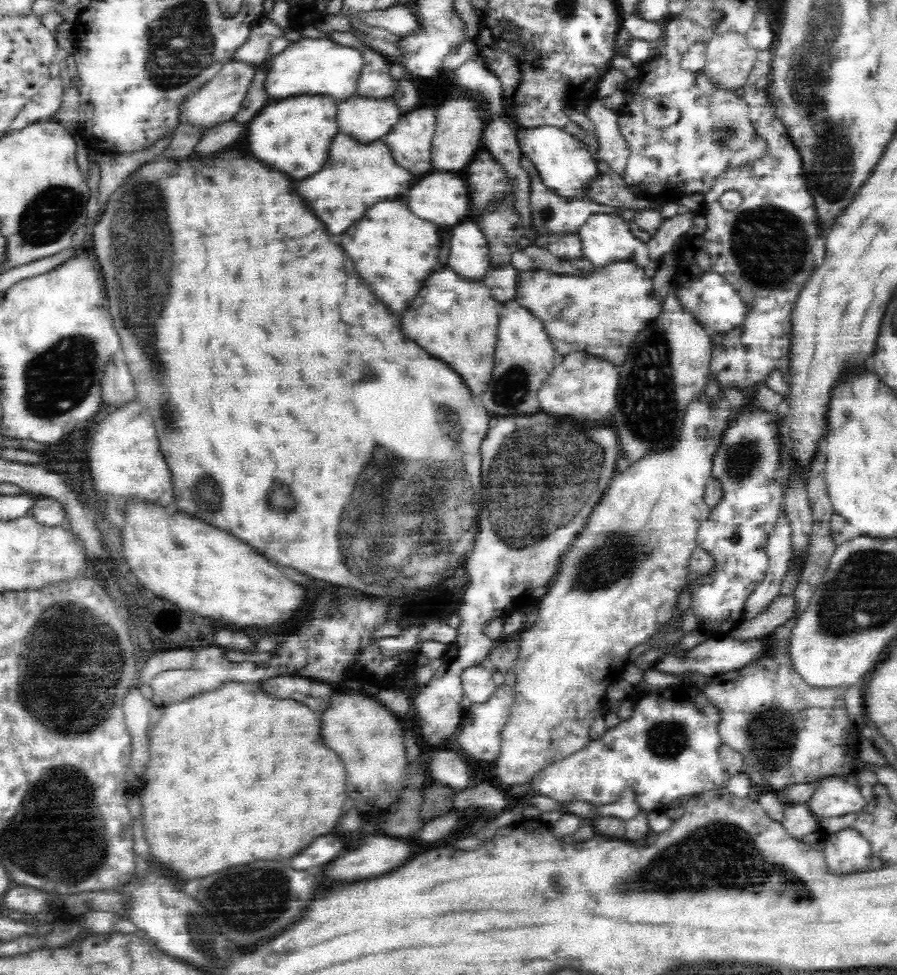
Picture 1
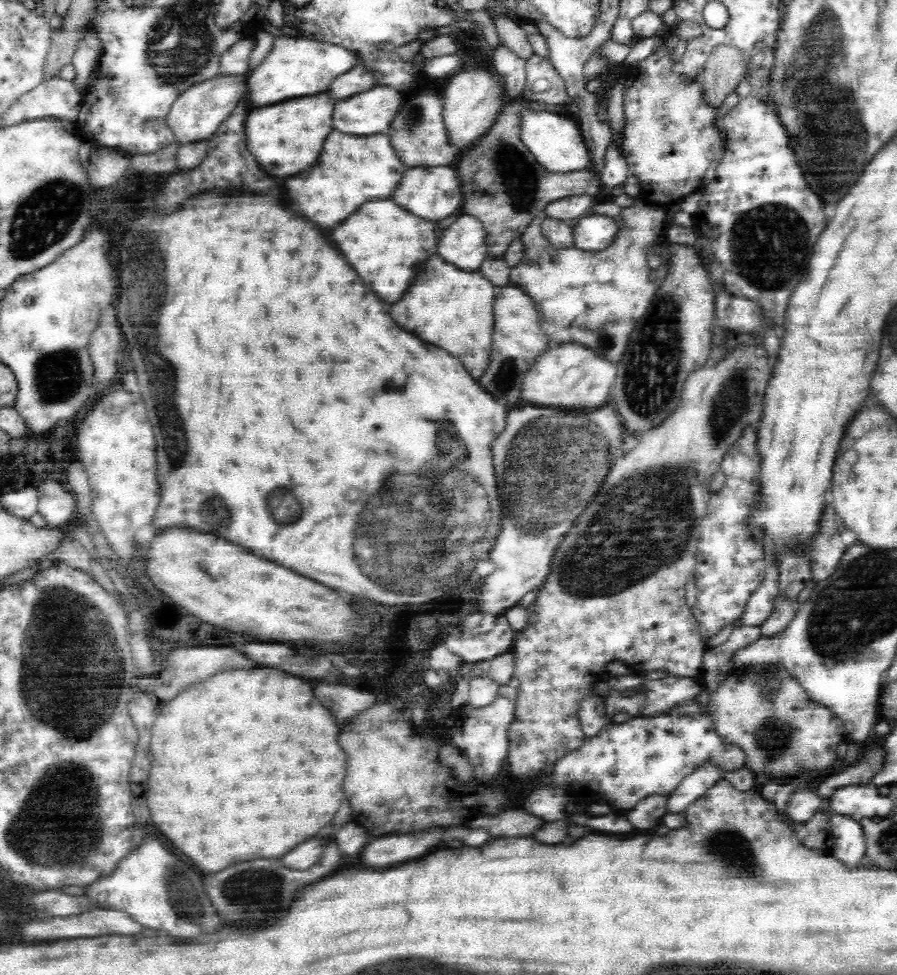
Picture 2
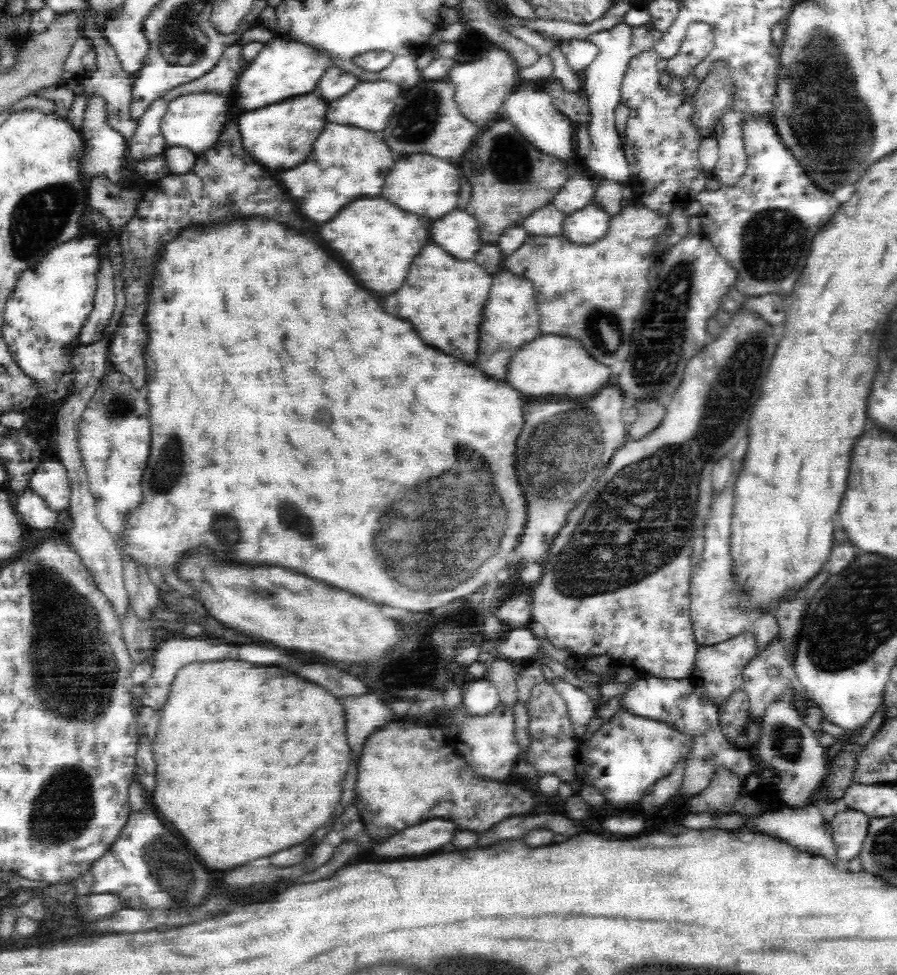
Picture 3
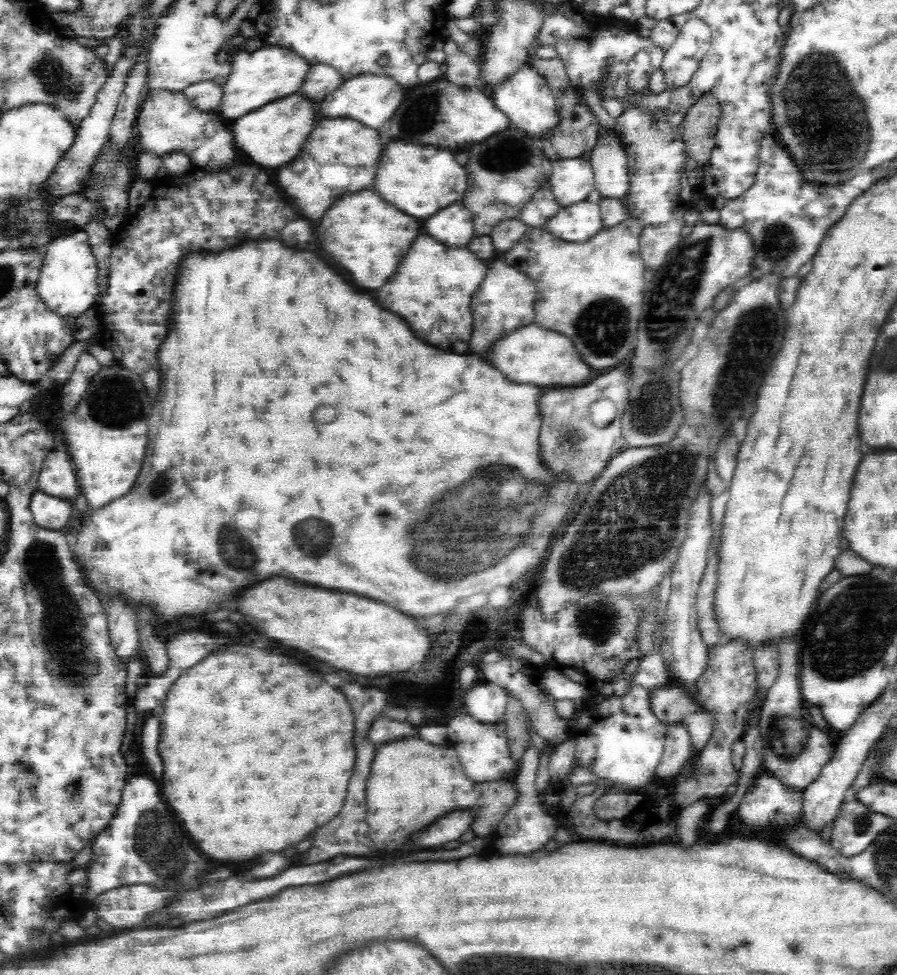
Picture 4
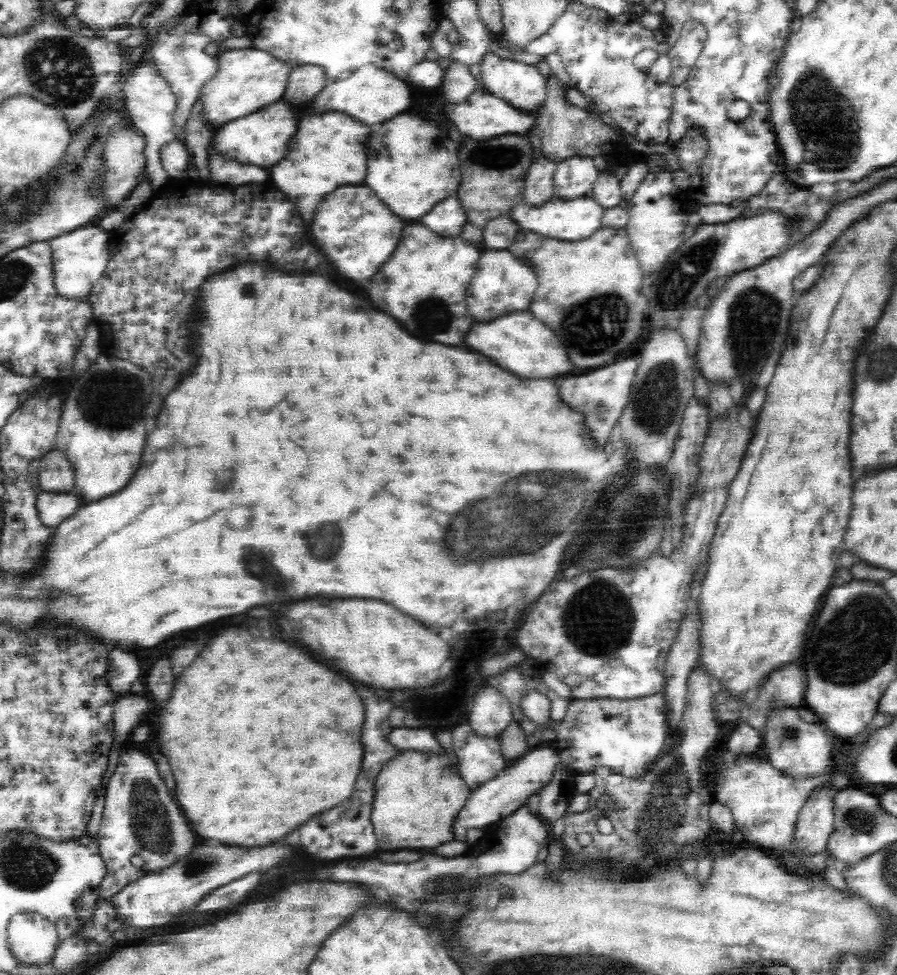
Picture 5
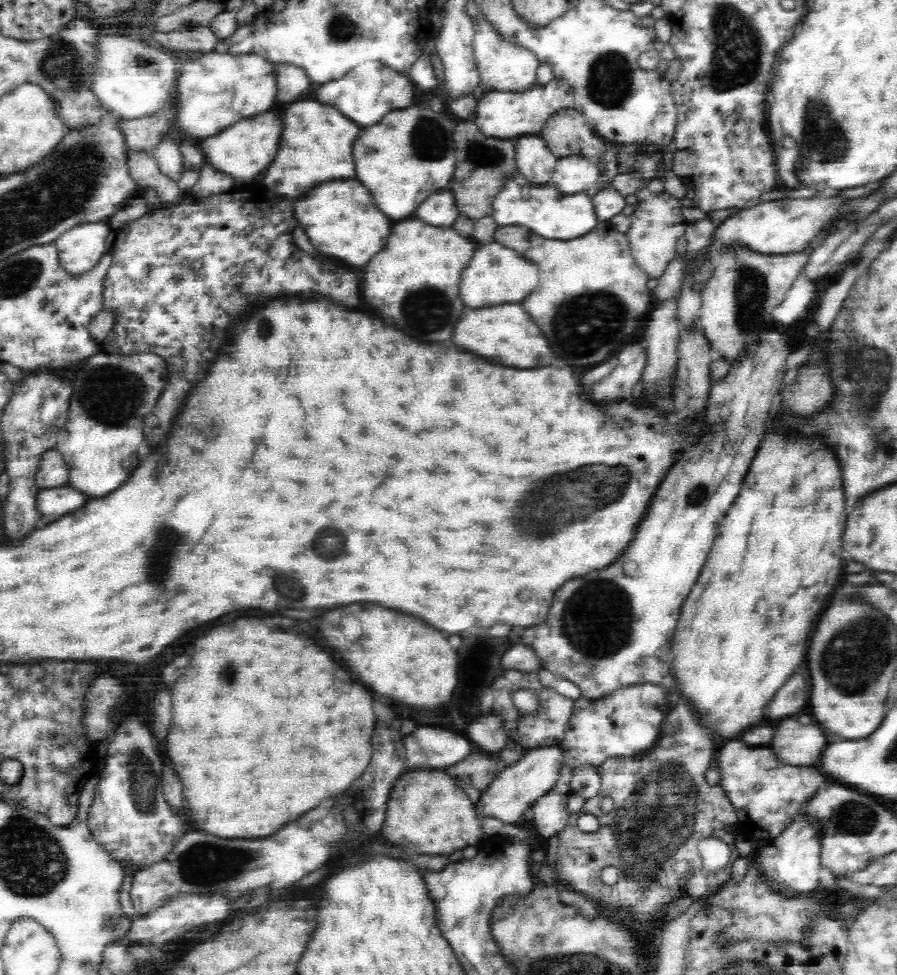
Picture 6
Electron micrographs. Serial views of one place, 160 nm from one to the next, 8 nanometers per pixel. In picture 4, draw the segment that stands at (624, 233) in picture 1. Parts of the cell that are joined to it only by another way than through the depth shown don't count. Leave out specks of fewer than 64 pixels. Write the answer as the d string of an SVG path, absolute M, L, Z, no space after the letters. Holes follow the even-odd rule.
M587 198L568 206L561 206L542 226L546 232L568 242L587 241L602 227L599 203L592 203Z

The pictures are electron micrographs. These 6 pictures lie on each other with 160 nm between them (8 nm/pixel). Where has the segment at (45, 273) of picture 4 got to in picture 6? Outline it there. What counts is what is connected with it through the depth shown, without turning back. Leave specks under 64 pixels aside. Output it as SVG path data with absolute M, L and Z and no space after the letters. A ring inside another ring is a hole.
M108 222L80 224L70 228L55 240L59 248L60 264L76 275L86 272L108 252L105 244L111 231L114 229Z

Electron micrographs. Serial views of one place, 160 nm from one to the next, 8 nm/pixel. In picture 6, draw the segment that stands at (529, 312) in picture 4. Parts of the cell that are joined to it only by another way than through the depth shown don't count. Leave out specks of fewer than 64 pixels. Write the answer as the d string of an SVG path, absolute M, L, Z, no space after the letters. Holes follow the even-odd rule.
M492 241L473 250L466 270L460 274L460 298L470 308L486 308L488 304L520 302L538 284L538 268L525 258L520 258L512 248Z

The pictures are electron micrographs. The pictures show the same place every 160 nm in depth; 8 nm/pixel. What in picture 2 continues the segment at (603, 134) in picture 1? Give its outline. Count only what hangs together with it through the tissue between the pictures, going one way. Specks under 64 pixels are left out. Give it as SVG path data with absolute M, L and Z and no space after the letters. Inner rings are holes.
M613 140L608 144L608 150L604 154L604 168L601 170L602 195L609 199L610 192L616 186L622 186L630 176L628 161L623 157L620 146Z

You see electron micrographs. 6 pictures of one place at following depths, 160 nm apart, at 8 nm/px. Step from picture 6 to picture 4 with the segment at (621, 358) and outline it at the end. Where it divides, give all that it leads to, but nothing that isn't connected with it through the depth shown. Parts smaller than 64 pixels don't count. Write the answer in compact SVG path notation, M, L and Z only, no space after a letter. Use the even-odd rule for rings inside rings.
M614 368L614 370L610 370L610 372L604 372L604 374L600 374L600 376L593 376L593 378L590 378L590 380L588 380L587 383L584 383L582 385L573 385L572 387L564 386L564 388L558 388L558 390L550 390L550 392L546 392L546 394L544 394L544 396L542 396L542 412L544 412L544 426L542 426L542 432L540 432L540 444L542 444L542 452L544 452L544 458L546 458L546 462L548 462L548 464L550 464L550 466L554 466L554 468L562 468L562 470L552 470L552 471L568 471L574 477L576 482L578 482L578 484L580 484L580 482L589 482L590 480L592 480L592 478L594 478L594 474L598 474L601 472L601 470L598 470L598 468L606 468L607 464L610 462L610 458L612 458L616 454L620 454L620 452L622 452L624 450L625 446L622 443L622 438L621 438L622 437L622 429L621 429L621 423L619 422L619 418L621 418L623 416L623 414L625 413L625 408L629 401L629 388L630 388L630 384L631 384L630 374L632 374L632 372L628 372L628 370L620 370L620 368ZM602 397L608 398L608 399L612 400L612 402L614 402L614 404L616 405L618 419L616 422L608 424L608 426L597 427L597 426L594 426L594 424L592 424L592 421L589 419L588 406L590 406L590 404L592 404L595 400L598 400L599 398L602 398Z

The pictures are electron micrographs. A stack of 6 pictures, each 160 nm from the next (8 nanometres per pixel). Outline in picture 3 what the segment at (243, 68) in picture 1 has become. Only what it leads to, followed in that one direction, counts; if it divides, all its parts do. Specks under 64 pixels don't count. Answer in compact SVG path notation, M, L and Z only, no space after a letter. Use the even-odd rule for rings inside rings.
M210 90L210 92L180 94L170 101L160 121L161 133L165 138L166 146L189 148L197 156L210 150L218 142L223 124L228 118L226 114L228 114L228 105L232 102L231 95Z

